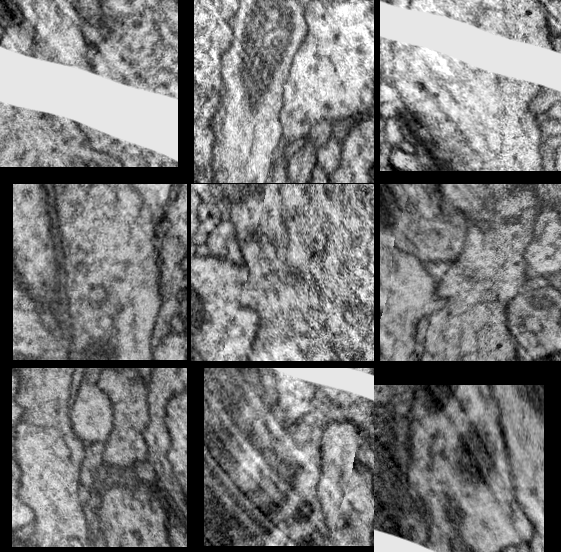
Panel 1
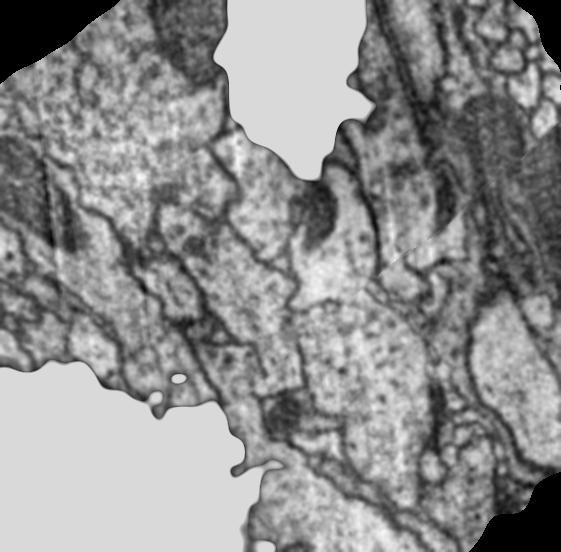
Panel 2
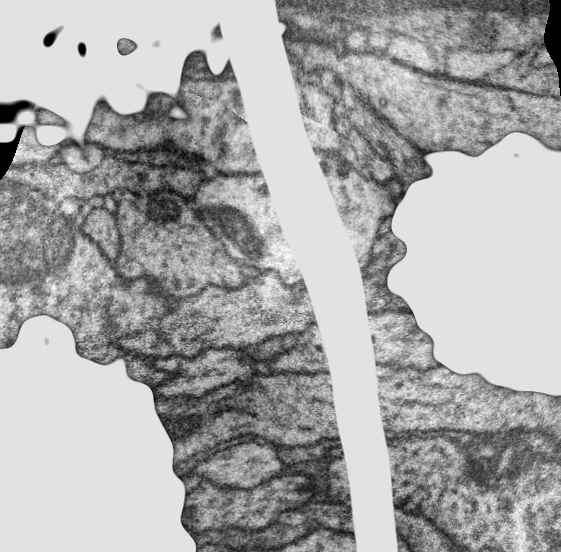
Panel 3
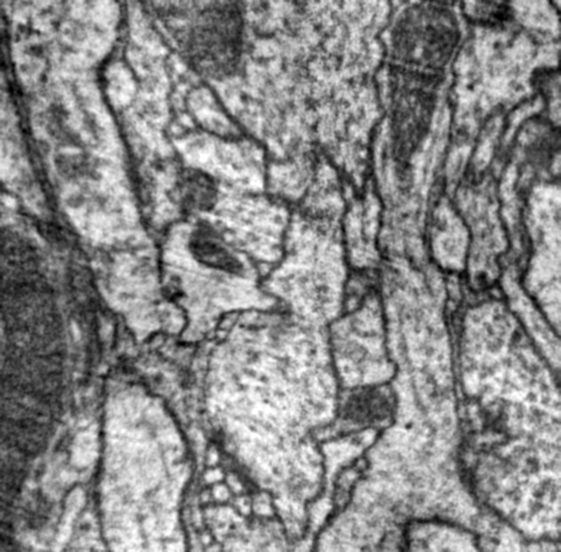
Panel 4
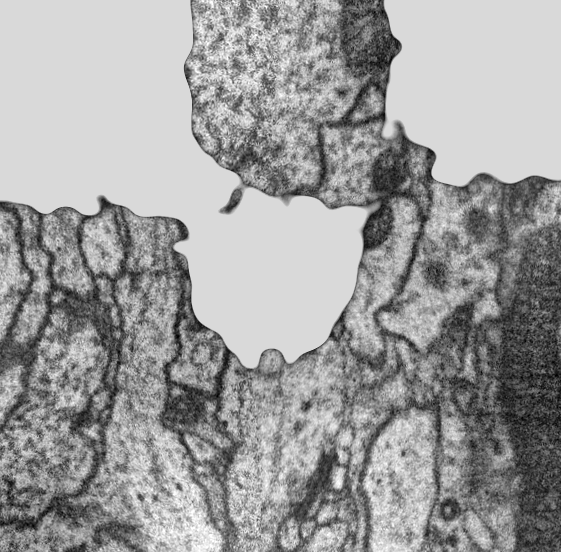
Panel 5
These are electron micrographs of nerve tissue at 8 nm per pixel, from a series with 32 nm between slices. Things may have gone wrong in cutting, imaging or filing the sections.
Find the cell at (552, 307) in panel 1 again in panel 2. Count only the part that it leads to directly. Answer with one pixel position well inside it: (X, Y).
(234, 371)

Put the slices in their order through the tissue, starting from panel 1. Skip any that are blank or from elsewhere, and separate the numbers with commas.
1, 5, 2, 4, 3

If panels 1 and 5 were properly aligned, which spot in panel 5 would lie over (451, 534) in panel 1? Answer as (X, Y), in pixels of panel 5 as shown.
(457, 348)

